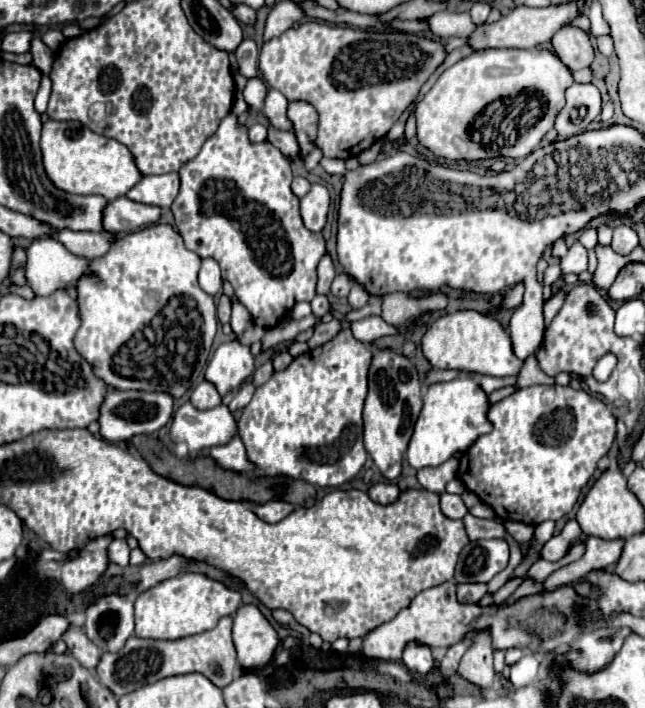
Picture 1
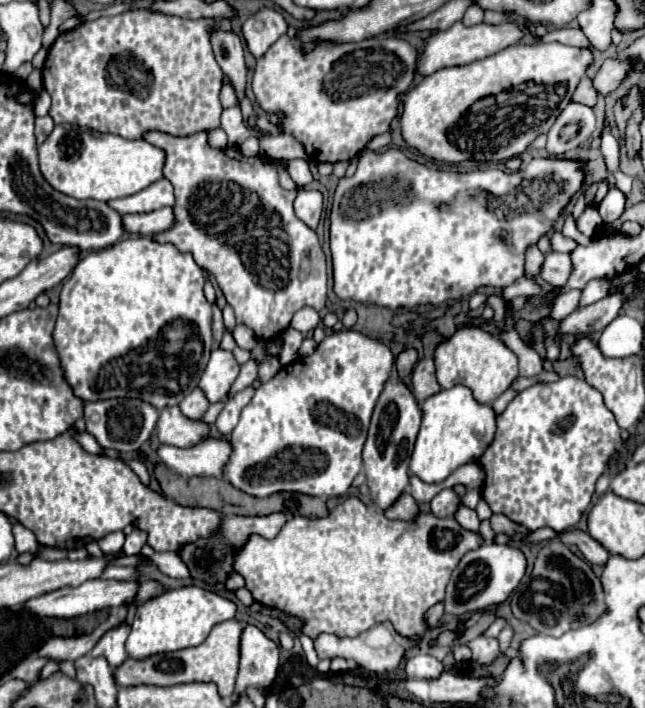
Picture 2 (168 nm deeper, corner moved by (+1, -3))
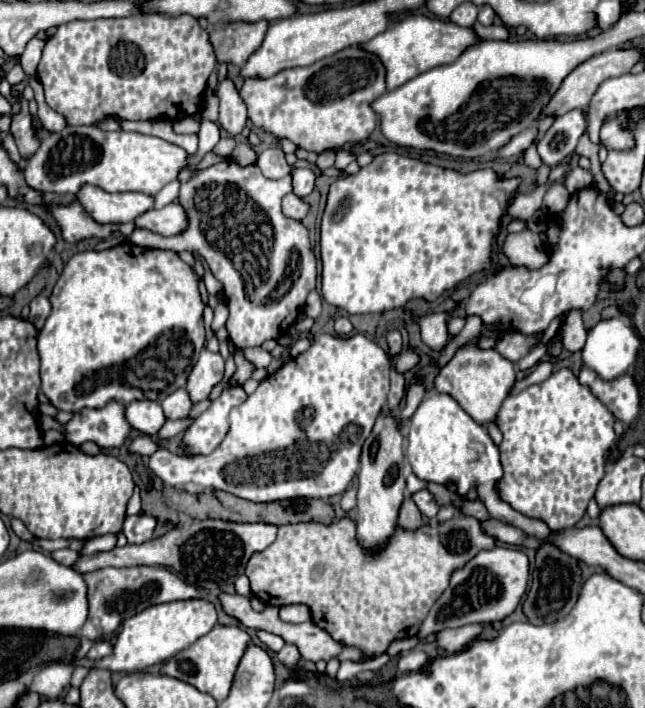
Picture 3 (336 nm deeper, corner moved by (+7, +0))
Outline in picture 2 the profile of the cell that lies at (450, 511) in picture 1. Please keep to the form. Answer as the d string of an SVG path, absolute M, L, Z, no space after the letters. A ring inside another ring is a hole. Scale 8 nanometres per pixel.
M452 489L440 491L432 501L430 501L430 511L438 517L448 517L456 511L458 507L458 495Z

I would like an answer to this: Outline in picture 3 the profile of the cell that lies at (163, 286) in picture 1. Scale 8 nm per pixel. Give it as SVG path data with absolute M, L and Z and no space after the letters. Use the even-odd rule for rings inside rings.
M116 244L106 250L86 250L78 252L70 258L70 262L64 266L52 294L50 294L50 304L52 312L44 324L44 328L38 334L38 354L40 354L40 378L42 378L42 392L48 396L48 400L58 408L66 412L78 412L80 408L100 408L110 400L124 400L124 402L134 402L134 400L154 400L162 402L168 394L172 394L178 388L186 386L186 380L204 348L206 340L206 330L204 330L204 320L202 320L202 310L204 302L198 290L198 280L194 270L172 250L154 250L154 248L140 248L136 244Z

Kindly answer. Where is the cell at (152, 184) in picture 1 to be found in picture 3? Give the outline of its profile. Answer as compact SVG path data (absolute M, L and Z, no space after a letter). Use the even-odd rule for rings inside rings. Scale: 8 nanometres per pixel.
M82 186L78 196L84 210L92 214L92 218L100 224L108 222L132 222L136 216L144 214L154 206L154 196L144 192L120 192L110 194L96 186Z

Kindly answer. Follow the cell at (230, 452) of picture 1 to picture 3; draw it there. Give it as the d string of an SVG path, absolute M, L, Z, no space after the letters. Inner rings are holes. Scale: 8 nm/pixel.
M136 436L130 440L130 452L136 452L136 454L142 454L142 456L152 456L156 450L160 450L162 444L156 442L154 438L150 436Z

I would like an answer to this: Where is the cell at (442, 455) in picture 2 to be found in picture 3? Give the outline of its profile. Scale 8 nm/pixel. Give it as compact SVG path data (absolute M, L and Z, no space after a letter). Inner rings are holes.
M436 392L436 394L426 396L420 402L410 424L406 458L412 466L412 472L420 480L436 482L436 484L446 484L452 480L458 484L458 494L462 497L465 497L473 486L476 486L478 496L486 504L492 518L504 524L512 524L538 540L550 540L554 536L554 530L550 530L546 522L514 512L508 504L504 504L496 496L496 480L500 480L502 476L498 446L492 442L488 430L480 426L476 420L472 420L472 416L468 416L450 394Z

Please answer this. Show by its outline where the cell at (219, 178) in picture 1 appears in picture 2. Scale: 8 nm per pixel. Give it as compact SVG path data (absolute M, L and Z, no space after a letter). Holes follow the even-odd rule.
M148 131L146 135L142 135L144 141L156 145L156 147L162 147L166 151L166 167L164 167L164 177L174 185L174 195L176 195L176 205L174 205L174 215L176 215L176 223L170 231L166 233L160 233L160 235L154 235L152 239L158 241L158 243L172 243L178 247L178 251L182 253L192 253L194 261L206 269L208 273L212 273L226 297L226 301L234 307L236 311L236 321L250 327L258 339L264 339L264 341L270 341L274 335L280 335L282 331L288 329L294 313L302 307L312 307L316 311L324 309L326 305L326 257L322 253L322 247L320 247L320 241L316 237L316 233L306 227L302 221L296 219L294 215L294 199L296 199L296 191L286 191L280 187L278 183L278 173L272 165L272 161L268 157L244 157L238 149L234 147L226 147L226 149L210 149L208 147L208 135L206 133L198 133L198 135L188 135L188 137L174 137L174 135L166 135L166 133L160 133L160 131Z

